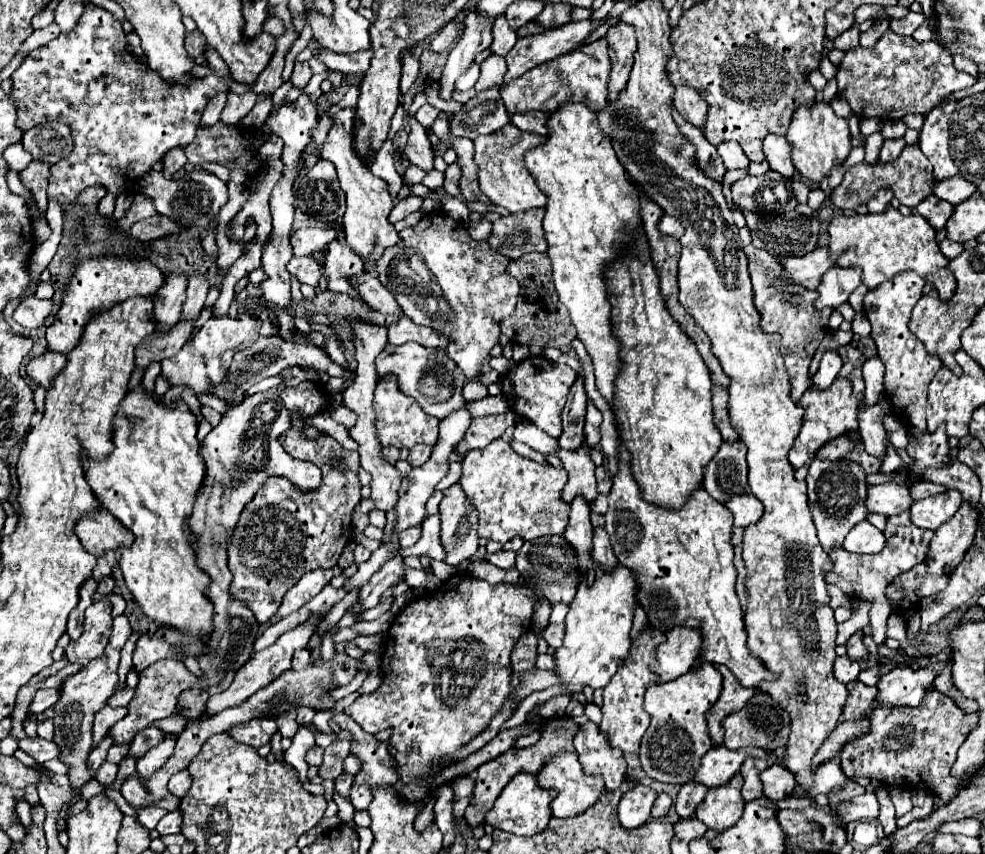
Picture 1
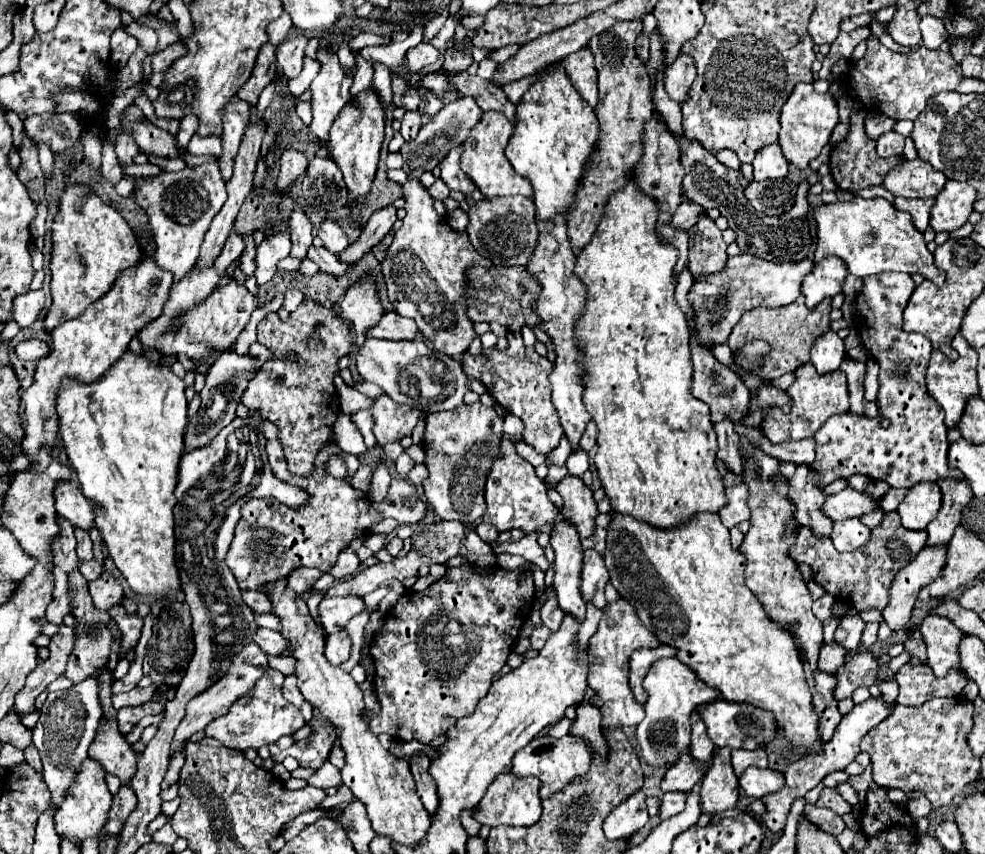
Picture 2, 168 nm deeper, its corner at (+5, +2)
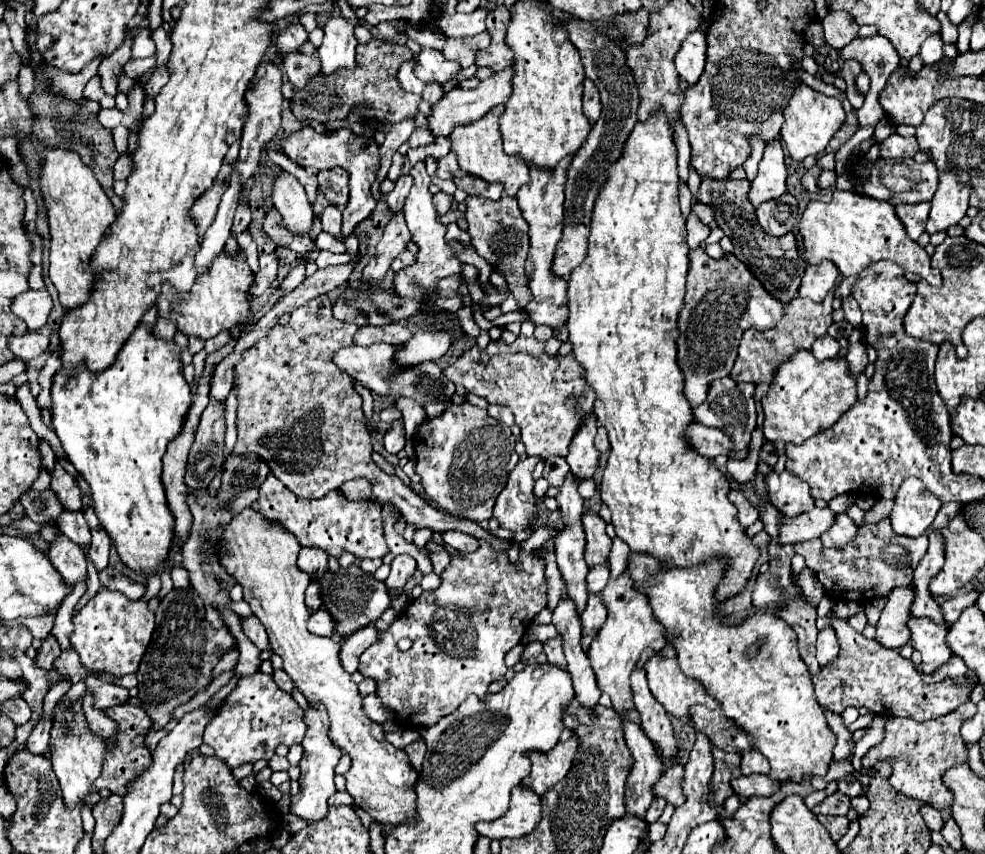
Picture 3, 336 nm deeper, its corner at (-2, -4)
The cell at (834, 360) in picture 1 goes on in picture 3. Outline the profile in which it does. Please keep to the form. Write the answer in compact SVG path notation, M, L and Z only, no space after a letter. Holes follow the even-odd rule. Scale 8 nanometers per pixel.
M823 335L821 339L817 339L813 343L813 355L819 359L819 361L825 361L825 359L833 359L837 357L839 353L839 341L833 339L831 335Z

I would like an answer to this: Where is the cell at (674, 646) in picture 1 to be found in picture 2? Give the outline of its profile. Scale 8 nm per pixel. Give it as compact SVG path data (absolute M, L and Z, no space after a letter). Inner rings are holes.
M660 645L656 649L636 649L630 657L630 687L634 691L634 697L642 703L642 681L644 675L650 671L652 663L666 657L676 657L676 649L670 645Z

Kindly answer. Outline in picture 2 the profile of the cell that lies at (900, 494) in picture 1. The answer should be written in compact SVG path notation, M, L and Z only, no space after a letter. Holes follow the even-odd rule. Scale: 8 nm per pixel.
M848 487L836 495L830 495L822 507L822 511L834 521L862 517L862 515L878 511L878 509L880 509L880 499L876 499L864 491L856 491L852 487Z

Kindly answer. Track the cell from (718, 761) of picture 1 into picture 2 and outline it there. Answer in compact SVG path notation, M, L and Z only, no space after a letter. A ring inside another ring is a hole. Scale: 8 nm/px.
M682 753L682 757L666 771L660 783L660 789L688 793L696 783L702 781L702 777L706 775L706 769L708 765L698 765L698 761L690 757L690 753Z

